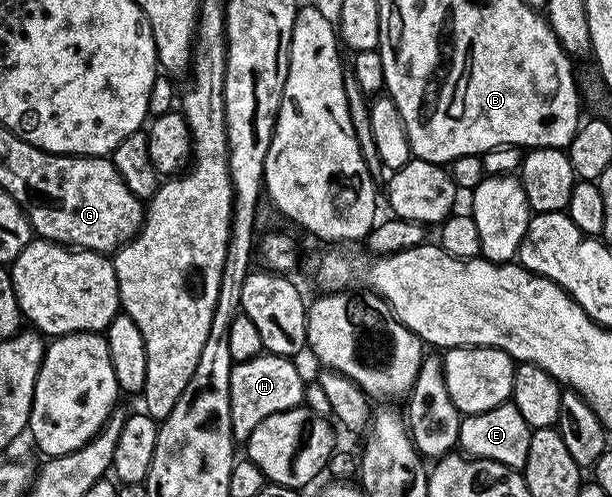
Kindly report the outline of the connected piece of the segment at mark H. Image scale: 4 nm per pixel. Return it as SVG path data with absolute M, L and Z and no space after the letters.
M259 354L251 360L239 360L230 375L230 425L234 427L234 439L245 442L272 414L280 414L303 403L307 381L302 380L302 372L288 356Z

